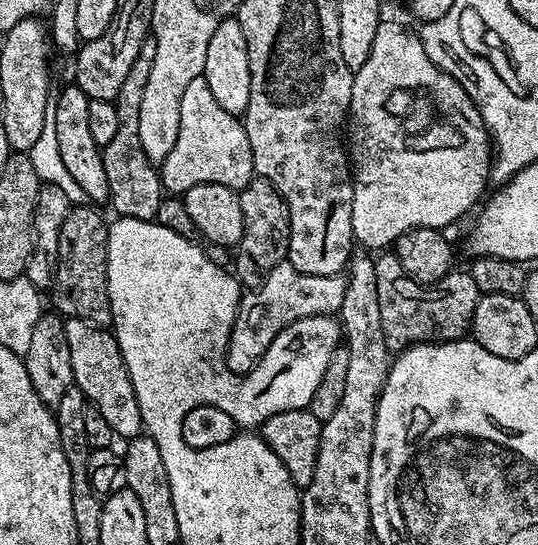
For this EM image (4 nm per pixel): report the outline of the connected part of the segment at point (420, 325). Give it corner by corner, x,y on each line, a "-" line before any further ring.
393,253
380,254
376,258
375,268
381,329
385,329
388,347
402,349
414,343
448,343
464,338
470,332
473,313
481,294
470,270
455,269
435,283
416,283
414,279
401,277
399,259

